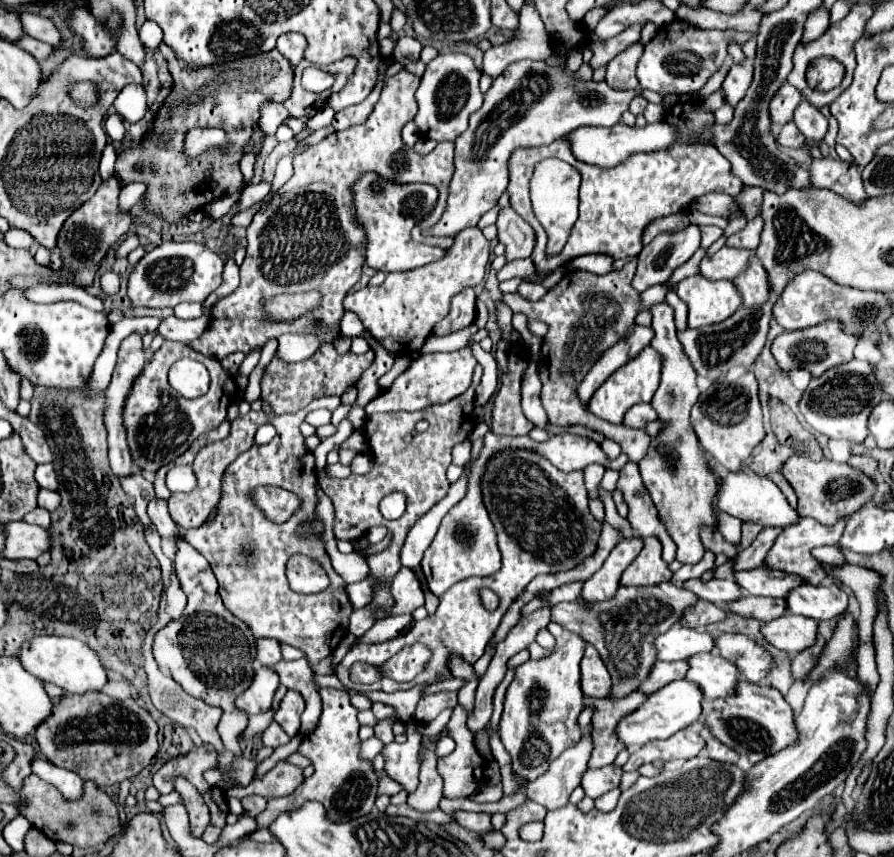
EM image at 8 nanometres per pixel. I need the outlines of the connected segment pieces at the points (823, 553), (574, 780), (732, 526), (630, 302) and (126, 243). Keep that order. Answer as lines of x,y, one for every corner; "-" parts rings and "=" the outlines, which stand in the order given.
832,545
832,547
816,547
816,549
812,549
812,555
820,563
830,563
830,565
842,565
844,563
844,557
842,557
842,551
840,551
838,545
=
590,727
584,731
582,739
566,749
552,765
550,769
538,777
536,781
530,781
524,785
522,793
546,807
548,811
560,809
568,803
568,797
574,787
580,785
580,779
584,771
588,769
588,759
592,753
592,737
590,737
=
714,497
714,509
716,509
718,529
720,529
720,533
722,533
728,541
738,543
742,521
740,521
740,519
736,519
736,517
732,517
732,515
728,515
728,513
724,513
724,511
720,511
720,509
718,509
718,497
=
624,265
620,271
610,271
604,275
594,275
588,271
570,269
542,299
528,301
520,293
506,293
502,301
514,311
524,313
528,321
544,321
550,325
540,353
540,381
542,381
542,405
554,425
584,425
594,431
604,433
622,445
622,451
630,461
640,461
648,447
650,435
644,429
630,429
626,425
604,423
586,411
576,395
578,385
590,371
592,363
600,359
602,351
624,339
630,327
636,325
636,315
640,313
640,293
630,287
636,265
=
128,235
118,247
116,247
116,259
120,259
120,257
126,257
132,249
136,249
140,243
138,243
138,237
136,235

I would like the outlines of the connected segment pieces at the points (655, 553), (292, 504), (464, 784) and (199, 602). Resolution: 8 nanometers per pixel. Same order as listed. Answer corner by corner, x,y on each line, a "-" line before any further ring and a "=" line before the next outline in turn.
656,537
644,539
644,549
640,551
638,559
626,569
620,579
620,585
658,585
670,581
672,573
662,559
662,545
=
261,486
254,489
254,503
264,511
272,523
282,524
288,520
288,515
298,509
300,499
290,491
280,489
280,487
=
456,705
448,721
448,735
456,741
456,749
438,759
438,773
444,779
444,797
470,797
482,785
482,755
472,745
474,735
466,727
466,711
=
182,537
176,541
174,561
182,591
188,597
188,605
178,621
170,621
156,633
154,659
160,669
168,671
172,679
184,687
184,691
198,699
204,699
208,705
218,705
224,711
222,721
218,723
218,733
224,741
224,747
238,757
242,755
238,735
248,725
248,715
238,711
234,701
252,681
256,641
246,623
232,617
232,613
228,613
224,607
218,595
216,577
212,575
208,561

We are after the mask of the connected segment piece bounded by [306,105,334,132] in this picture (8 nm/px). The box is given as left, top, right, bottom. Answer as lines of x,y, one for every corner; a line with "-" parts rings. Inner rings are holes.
326,105
324,109
320,109
320,111
318,111
310,121
308,121
306,129
310,129
312,132
318,131
320,127
330,125
330,123
332,123
332,119
334,119
334,111

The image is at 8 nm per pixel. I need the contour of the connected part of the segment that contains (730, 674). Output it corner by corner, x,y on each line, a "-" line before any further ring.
712,651
694,655
692,659
688,659
688,663
690,671
686,679
700,685
708,701
718,697
730,697
736,693
736,683
742,677
732,661
722,659
720,655
716,655
716,651

